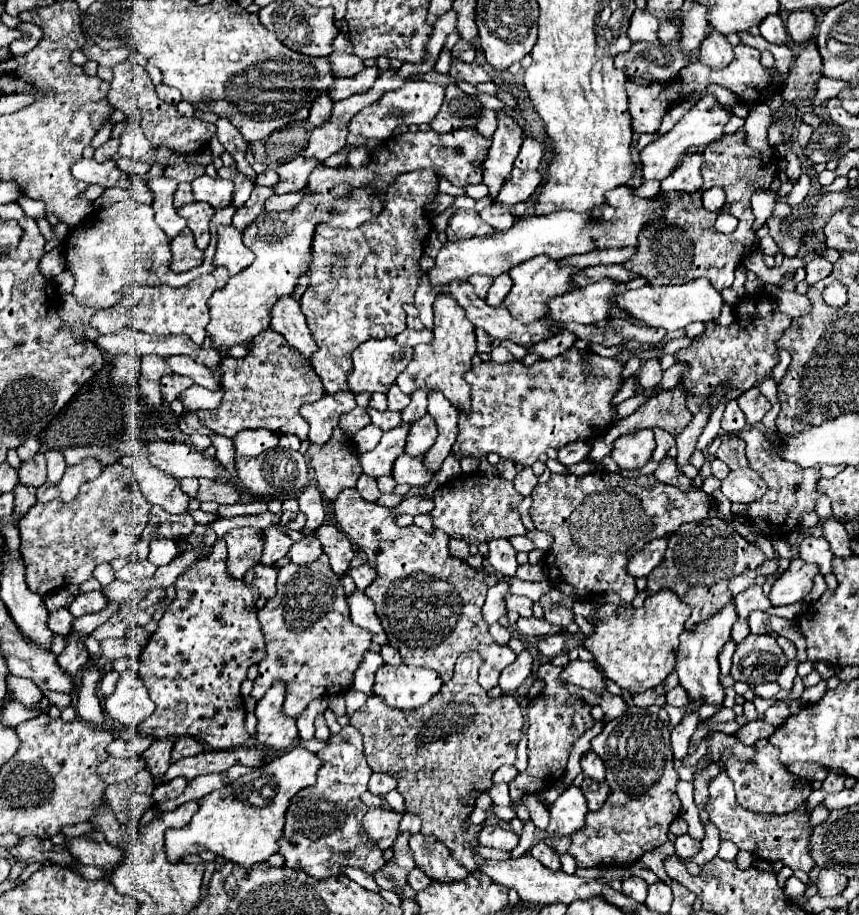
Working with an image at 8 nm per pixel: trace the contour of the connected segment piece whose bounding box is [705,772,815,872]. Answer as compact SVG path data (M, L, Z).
M719 772L719 776L711 780L709 792L711 794L709 794L705 810L709 814L709 820L719 828L721 840L731 840L733 844L737 844L737 848L747 850L761 860L767 860L767 862L783 860L785 866L789 866L791 870L811 872L815 862L809 856L809 836L813 830L809 828L809 814L805 812L805 806L801 806L801 810L797 810L795 814L785 814L785 816L749 814L749 812L739 814L743 810L739 808L735 800L735 790L731 786L731 780L723 772Z

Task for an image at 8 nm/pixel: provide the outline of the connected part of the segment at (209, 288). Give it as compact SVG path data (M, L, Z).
M215 268L211 274L199 276L189 286L181 288L169 288L169 286L137 286L129 290L117 306L111 310L99 310L93 314L89 326L95 328L99 334L111 334L121 328L131 328L147 334L157 334L157 336L171 336L171 334L185 334L189 336L195 344L203 344L209 324L209 308L207 300L211 294L219 288L223 288L229 280L227 270Z

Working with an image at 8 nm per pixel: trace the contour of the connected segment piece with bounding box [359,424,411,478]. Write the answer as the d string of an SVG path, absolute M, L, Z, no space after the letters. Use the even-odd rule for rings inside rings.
M401 424L381 436L381 442L371 450L359 454L359 464L363 472L371 478L381 478L391 474L391 466L399 454L403 454L405 438L409 434L409 424Z

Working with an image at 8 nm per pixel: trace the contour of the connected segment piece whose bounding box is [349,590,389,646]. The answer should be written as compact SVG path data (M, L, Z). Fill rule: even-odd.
M355 590L355 594L349 598L349 608L351 608L351 620L357 626L369 630L373 634L373 642L375 644L379 644L379 646L389 644L387 634L385 634L385 630L383 630L383 626L381 626L381 622L377 618L377 614L375 614L373 602L361 590Z

